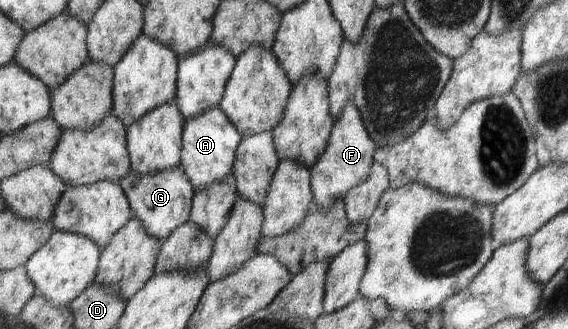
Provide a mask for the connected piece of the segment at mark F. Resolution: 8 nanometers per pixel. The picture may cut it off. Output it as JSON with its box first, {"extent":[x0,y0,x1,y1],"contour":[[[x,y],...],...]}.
{"extent":[311,103,377,209],"contour":[[[348,103],[344,109],[344,115],[338,119],[338,123],[334,124],[328,149],[311,169],[313,197],[318,207],[330,209],[338,197],[345,199],[345,195],[348,195],[354,187],[364,183],[372,175],[376,153],[377,145],[370,137],[369,131],[366,131],[356,103]]]}

